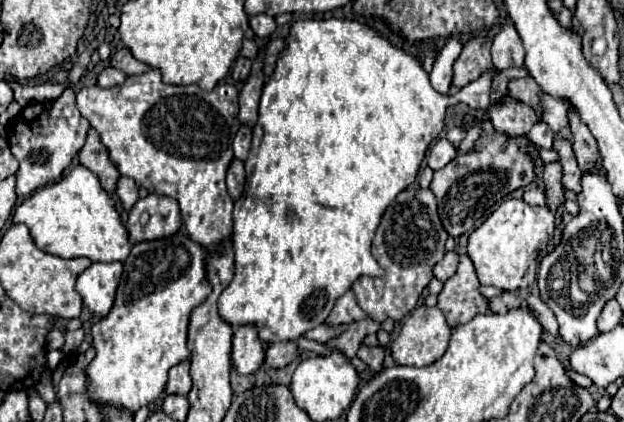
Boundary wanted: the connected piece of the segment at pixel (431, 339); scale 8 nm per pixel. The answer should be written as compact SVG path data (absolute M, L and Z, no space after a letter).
M417 306L411 314L403 318L403 326L399 330L399 336L391 342L391 356L395 364L405 364L405 366L429 366L435 360L439 360L449 344L451 328L445 322L445 316L439 308L429 308L429 306Z

